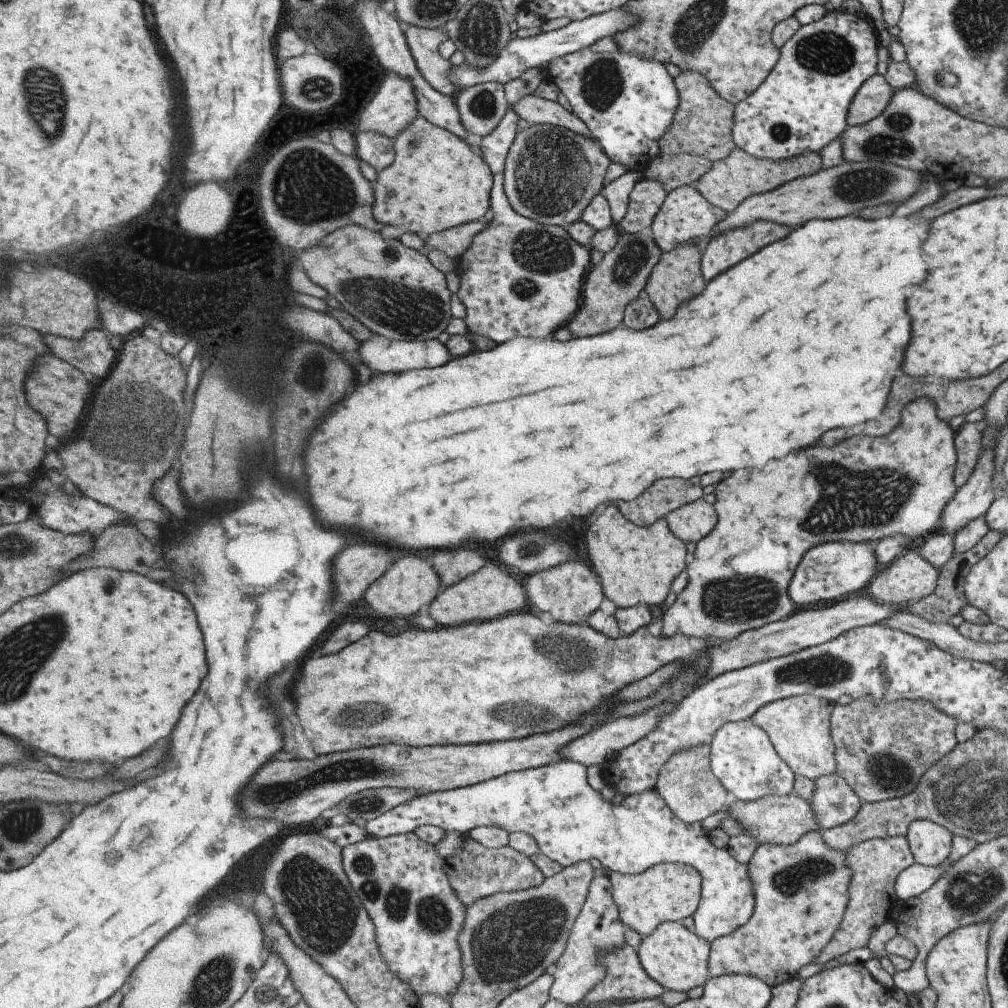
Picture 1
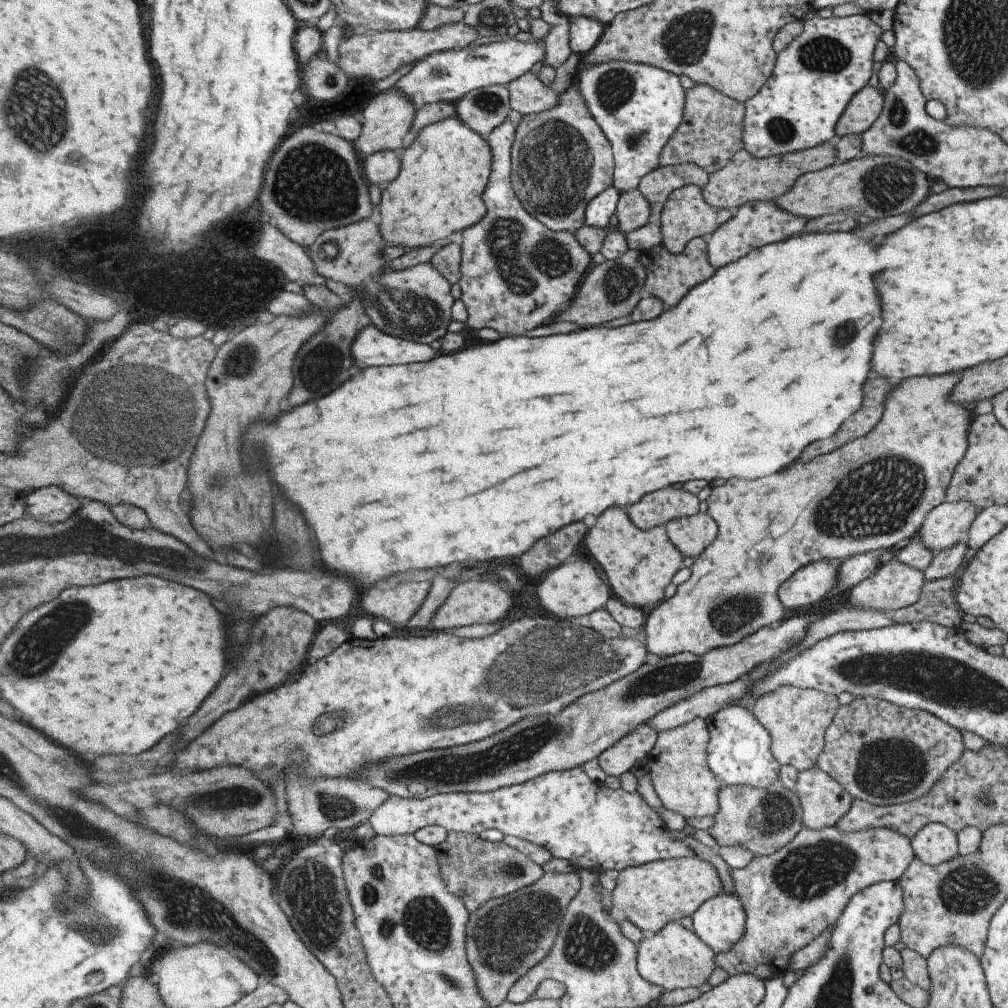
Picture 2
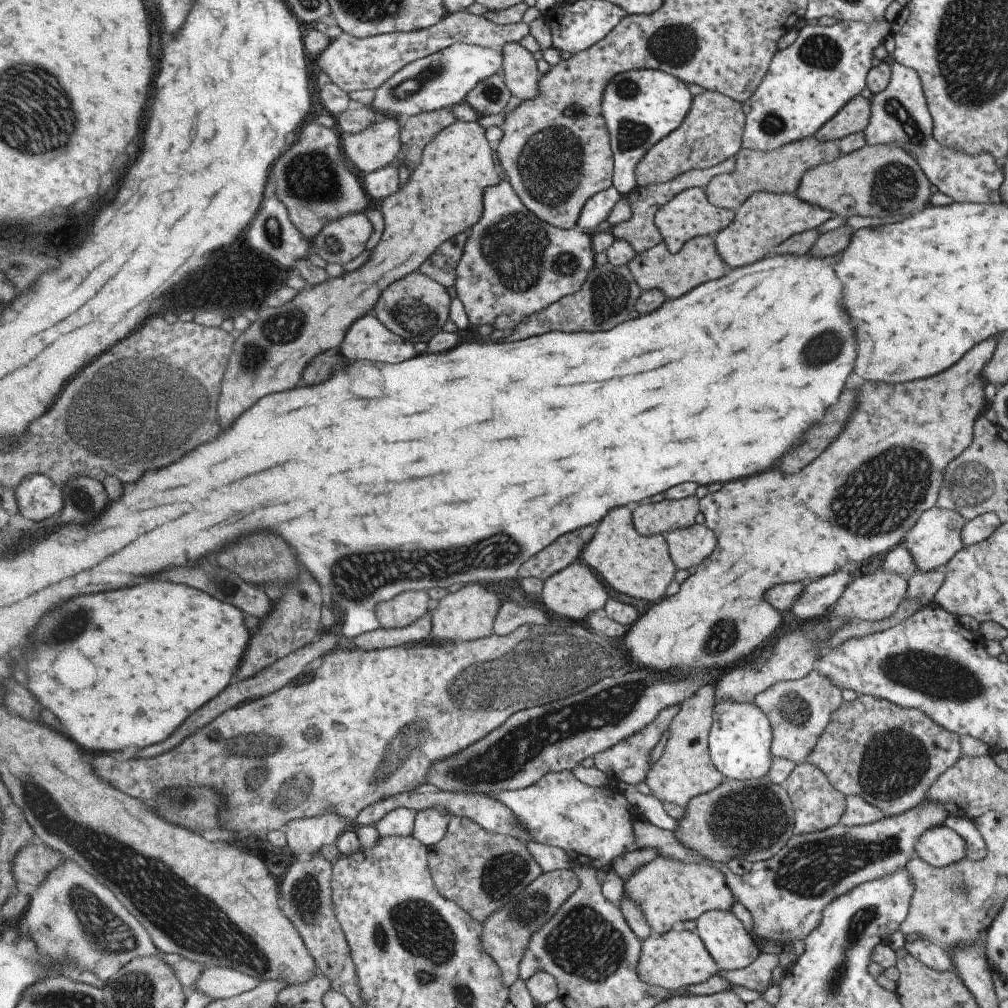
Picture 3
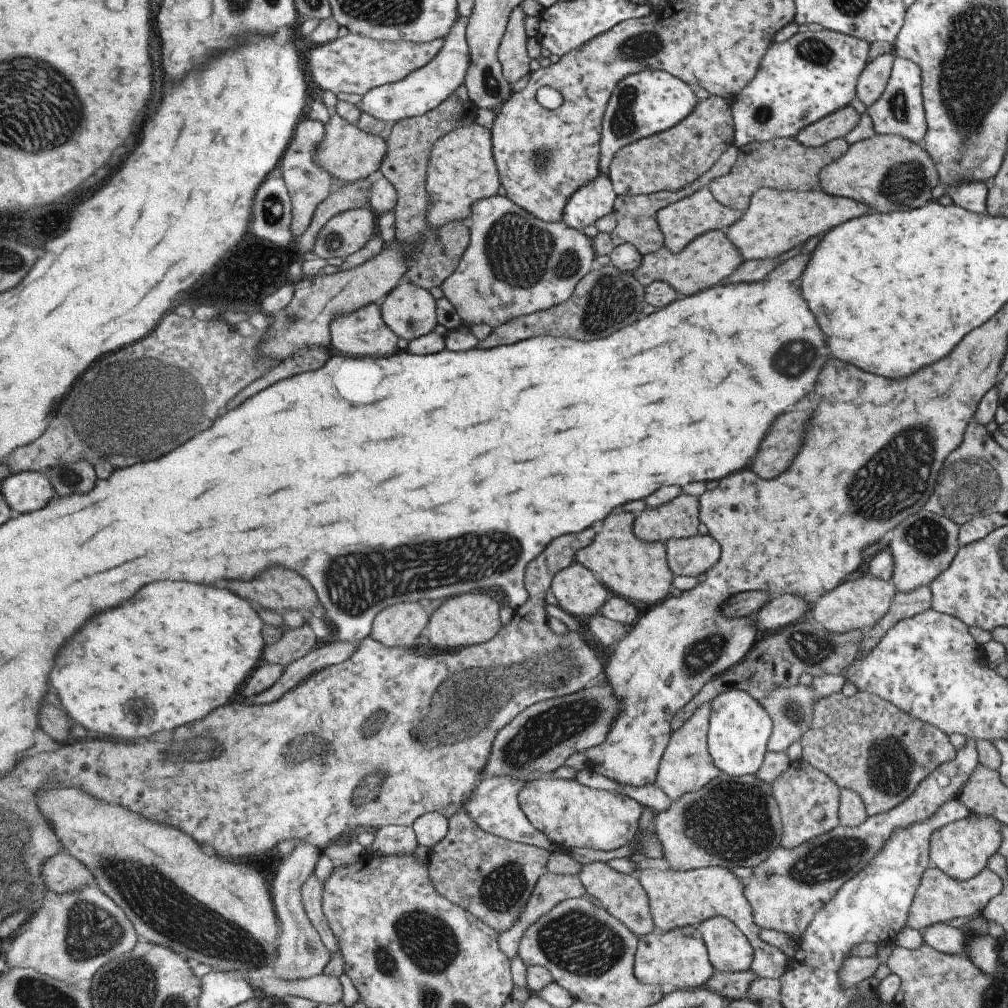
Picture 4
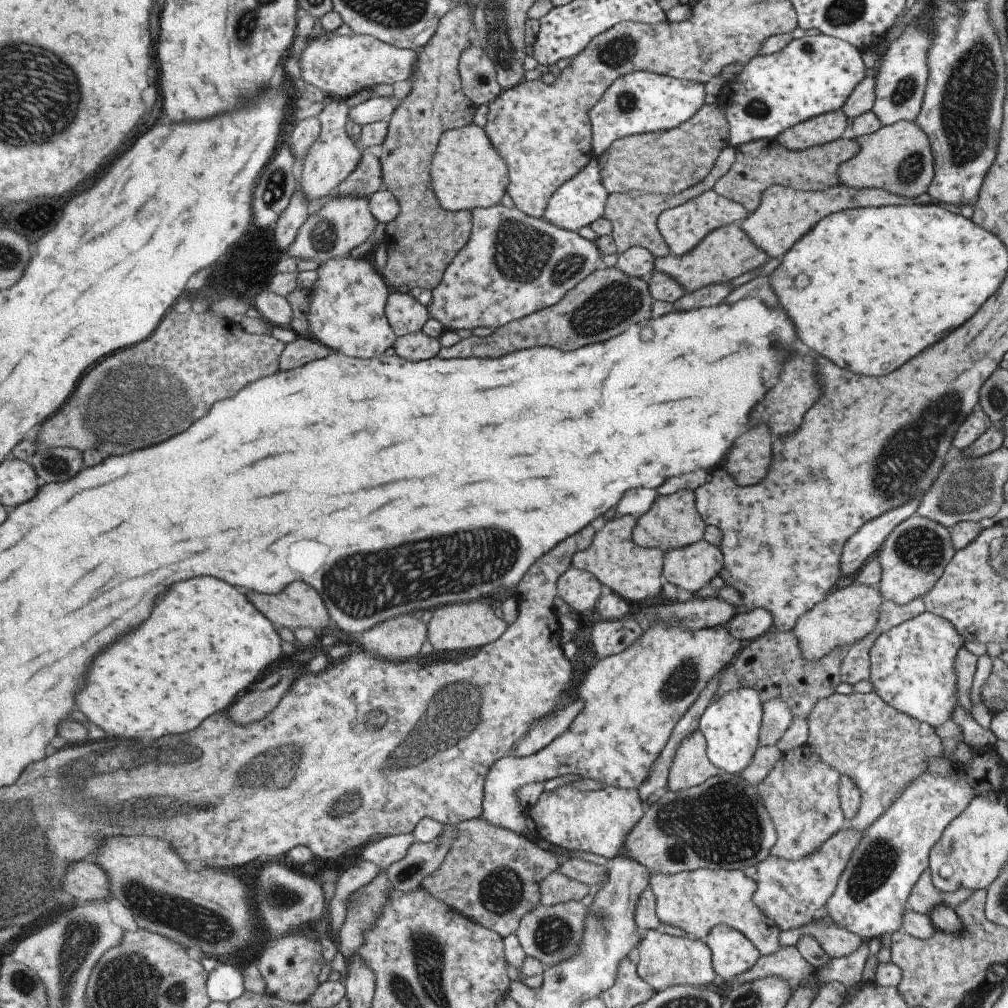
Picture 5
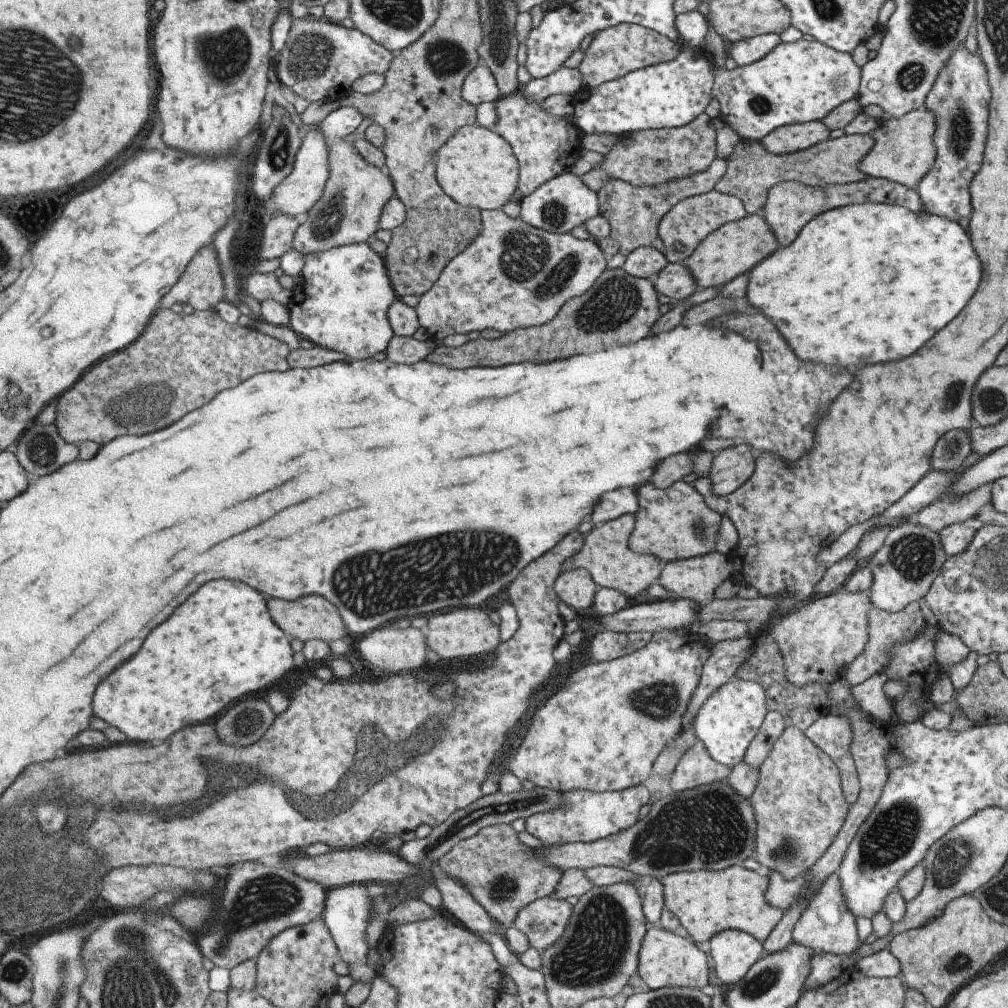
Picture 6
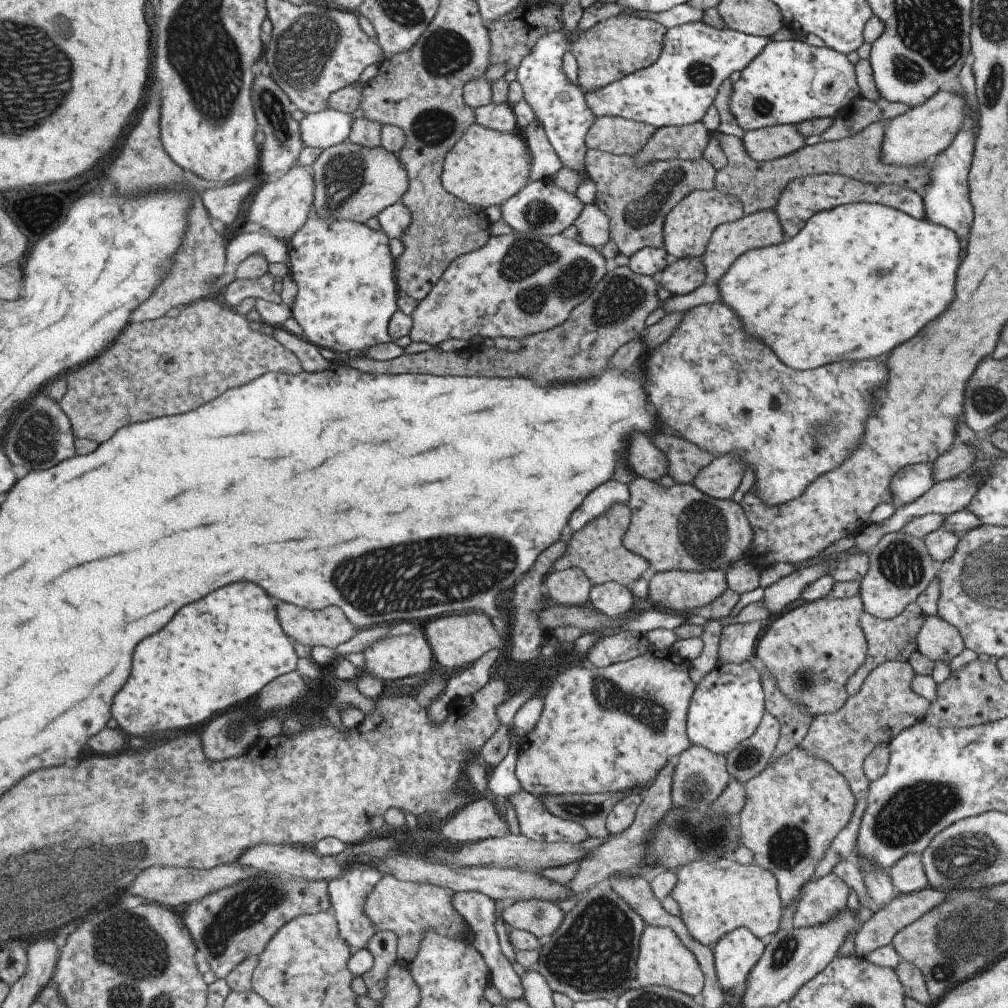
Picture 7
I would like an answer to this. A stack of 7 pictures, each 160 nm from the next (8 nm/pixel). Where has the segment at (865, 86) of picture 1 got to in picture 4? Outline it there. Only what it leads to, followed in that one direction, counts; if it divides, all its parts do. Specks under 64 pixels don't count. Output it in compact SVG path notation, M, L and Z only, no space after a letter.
M851 106L840 110L805 126L795 134L795 140L807 147L819 147L834 139L845 137L859 122L861 116Z

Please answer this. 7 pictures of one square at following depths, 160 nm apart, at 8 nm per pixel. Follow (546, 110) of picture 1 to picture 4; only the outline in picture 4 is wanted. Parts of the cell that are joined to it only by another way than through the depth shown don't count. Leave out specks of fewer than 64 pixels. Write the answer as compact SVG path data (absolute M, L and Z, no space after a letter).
M521 5L515 8L498 51L505 79L510 84L515 84L523 76L531 74L531 66L529 66L531 56L527 52L527 42L529 42L525 24L527 18Z

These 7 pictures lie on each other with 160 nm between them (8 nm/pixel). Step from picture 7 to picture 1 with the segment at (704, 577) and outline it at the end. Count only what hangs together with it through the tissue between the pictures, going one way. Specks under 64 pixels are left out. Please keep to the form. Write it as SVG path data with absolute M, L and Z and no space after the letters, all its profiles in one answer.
M690 502L673 509L663 517L668 523L668 529L681 542L697 542L701 540L707 532L711 532L715 524L715 512L713 508L703 502Z

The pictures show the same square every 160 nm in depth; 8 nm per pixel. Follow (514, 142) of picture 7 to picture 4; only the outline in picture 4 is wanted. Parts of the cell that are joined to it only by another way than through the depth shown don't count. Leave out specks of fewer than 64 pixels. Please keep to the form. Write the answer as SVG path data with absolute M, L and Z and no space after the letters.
M478 123L461 126L437 140L431 154L426 183L429 194L427 222L435 230L457 220L470 221L478 202L498 196L502 181L494 158L492 132L487 128Z

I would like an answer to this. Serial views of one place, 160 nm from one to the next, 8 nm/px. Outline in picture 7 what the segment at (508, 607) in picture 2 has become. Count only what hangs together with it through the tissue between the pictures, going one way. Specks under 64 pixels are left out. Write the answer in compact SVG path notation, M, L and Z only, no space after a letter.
M481 612L469 614L453 614L439 620L429 622L426 638L432 645L437 664L445 668L461 668L477 662L485 655L493 653L496 649L505 649L505 640L501 638L499 630L493 626L489 615Z

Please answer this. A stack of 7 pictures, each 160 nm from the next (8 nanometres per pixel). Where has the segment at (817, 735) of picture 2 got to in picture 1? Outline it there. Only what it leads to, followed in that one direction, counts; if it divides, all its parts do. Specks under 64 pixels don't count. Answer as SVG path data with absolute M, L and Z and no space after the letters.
M793 695L775 699L760 706L750 720L765 731L777 756L795 775L814 781L820 776L833 775L835 770L834 746L830 739L832 706L828 700L809 695Z

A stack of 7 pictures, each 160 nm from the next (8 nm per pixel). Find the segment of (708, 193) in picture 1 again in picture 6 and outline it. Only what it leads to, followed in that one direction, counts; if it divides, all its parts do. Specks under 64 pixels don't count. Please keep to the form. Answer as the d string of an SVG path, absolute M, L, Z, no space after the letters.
M869 133L853 134L825 140L798 152L773 155L767 153L760 141L739 139L733 152L725 159L725 174L717 180L714 190L735 196L743 204L746 215L754 215L763 209L769 188L779 182L793 181L805 186L825 187L864 180L866 176L857 170L857 164L872 147L873 138Z

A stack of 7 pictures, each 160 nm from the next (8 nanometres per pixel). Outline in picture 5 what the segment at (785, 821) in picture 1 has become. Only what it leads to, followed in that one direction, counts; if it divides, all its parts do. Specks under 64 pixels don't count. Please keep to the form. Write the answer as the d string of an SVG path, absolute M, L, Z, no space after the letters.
M721 771L695 787L667 791L660 798L654 798L645 808L644 816L629 830L629 836L625 836L625 844L618 854L637 860L649 872L665 875L696 869L743 871L764 860L775 840L772 818L763 808L756 786L745 782L740 774L728 776Z

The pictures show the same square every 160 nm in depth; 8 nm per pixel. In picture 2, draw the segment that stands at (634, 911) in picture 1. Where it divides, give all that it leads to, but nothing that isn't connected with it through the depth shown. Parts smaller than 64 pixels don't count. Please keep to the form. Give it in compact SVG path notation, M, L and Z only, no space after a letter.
M697 856L669 857L618 871L610 902L615 910L623 910L625 918L644 935L655 935L670 922L691 916L701 903L721 892L719 876L711 863Z

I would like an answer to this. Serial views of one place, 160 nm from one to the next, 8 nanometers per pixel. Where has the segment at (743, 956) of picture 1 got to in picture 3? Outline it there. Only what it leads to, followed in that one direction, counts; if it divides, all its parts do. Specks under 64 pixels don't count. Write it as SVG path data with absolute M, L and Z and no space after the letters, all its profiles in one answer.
M924 799L901 815L888 815L871 824L847 827L838 823L820 832L793 835L777 854L753 863L749 872L742 876L733 874L726 864L711 862L699 856L699 852L683 848L675 840L673 832L657 828L640 816L635 815L633 819L633 834L637 849L655 848L657 855L667 860L704 863L717 868L735 901L749 912L753 928L751 934L759 940L773 940L773 944L779 944L782 949L790 942L804 940L819 924L821 910L835 898L859 884L905 868L915 855L915 842L919 836L933 826L943 825L946 816L941 804Z

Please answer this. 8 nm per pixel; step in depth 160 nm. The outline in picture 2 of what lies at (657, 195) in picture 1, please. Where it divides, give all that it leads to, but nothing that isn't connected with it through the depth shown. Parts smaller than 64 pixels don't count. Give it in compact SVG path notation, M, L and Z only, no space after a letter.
M638 190L620 193L614 214L618 230L622 234L634 231L647 222L649 213L648 202Z

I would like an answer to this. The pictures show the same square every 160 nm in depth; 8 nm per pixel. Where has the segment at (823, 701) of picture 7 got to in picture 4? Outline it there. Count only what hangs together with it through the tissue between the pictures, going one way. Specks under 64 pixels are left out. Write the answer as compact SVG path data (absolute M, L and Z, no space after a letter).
M863 575L857 580L840 583L829 592L819 596L811 607L808 619L817 622L821 628L833 634L843 634L849 630L867 630L889 610L895 594L895 584L891 580L880 580Z

